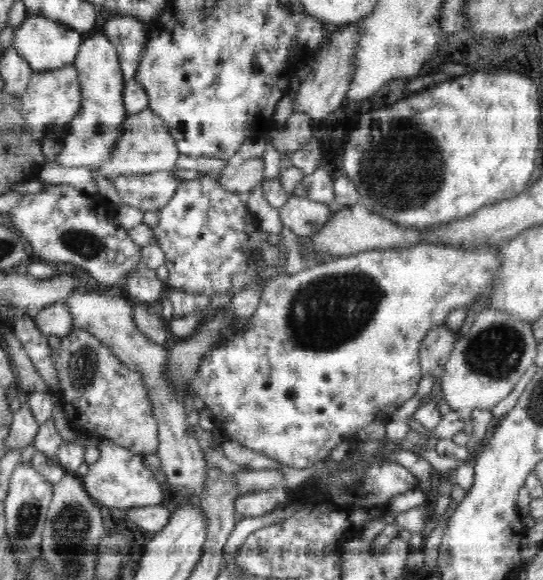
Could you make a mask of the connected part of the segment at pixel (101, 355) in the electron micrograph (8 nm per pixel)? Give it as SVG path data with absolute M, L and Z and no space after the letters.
M74 328L70 335L61 338L61 347L57 355L53 354L54 370L58 372L61 393L61 406L69 422L70 428L76 433L83 433L88 442L95 442L98 438L108 438L132 452L151 454L159 446L159 429L153 416L149 392L142 382L141 375L133 368L126 366L110 348L84 328Z

